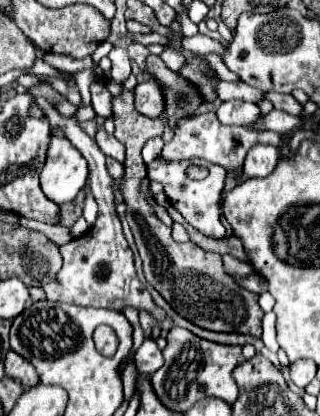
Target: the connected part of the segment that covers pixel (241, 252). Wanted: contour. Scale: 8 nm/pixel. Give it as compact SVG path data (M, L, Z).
M189 223L185 225L185 229L187 229L187 233L189 233L189 237L191 237L191 241L195 243L195 245L199 245L203 251L211 251L211 253L231 253L233 257L237 257L237 259L241 259L241 261L245 261L245 263L249 263L247 259L245 259L245 249L243 249L243 245L241 245L241 239L237 239L237 237L231 237L231 239L221 239L221 241L213 241L213 239L207 239L205 235L201 235L195 227L191 227Z

